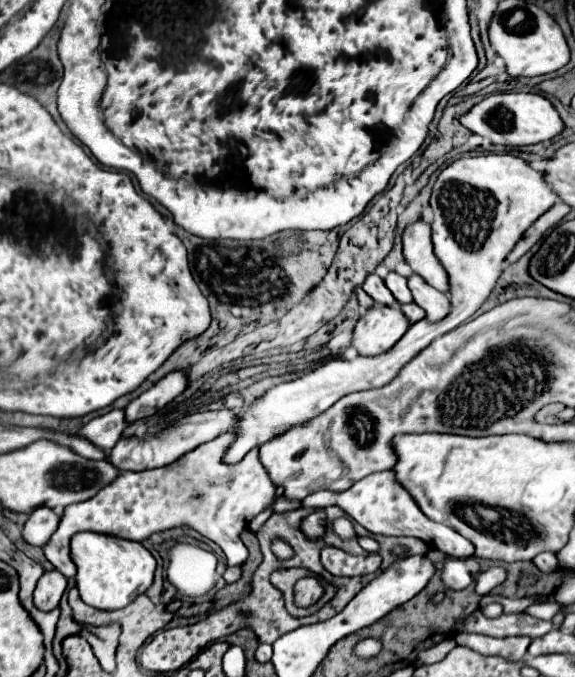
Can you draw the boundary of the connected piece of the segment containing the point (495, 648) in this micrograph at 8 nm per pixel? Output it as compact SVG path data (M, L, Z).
M456 634L456 644L462 644L484 656L502 656L508 660L520 660L526 656L526 648L532 638L510 636L510 638L492 638L480 634Z

